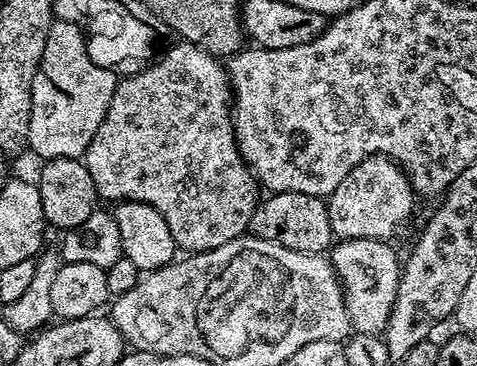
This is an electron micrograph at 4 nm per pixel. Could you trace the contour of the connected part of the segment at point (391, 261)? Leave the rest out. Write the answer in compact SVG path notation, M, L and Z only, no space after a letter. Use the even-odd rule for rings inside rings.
M357 237L340 239L330 249L329 259L341 281L344 306L354 333L382 335L393 311L403 266L400 256L389 245L382 239Z

